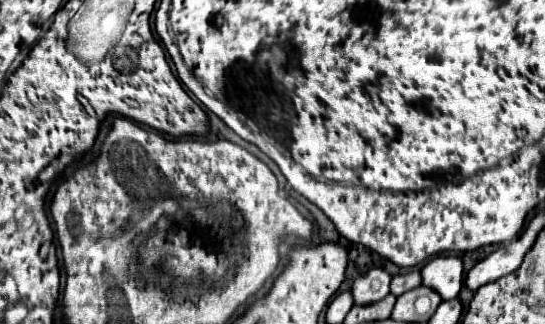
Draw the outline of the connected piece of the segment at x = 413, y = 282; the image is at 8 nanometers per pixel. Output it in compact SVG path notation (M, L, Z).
M407 272L407 274L401 274L401 276L393 276L393 280L391 280L391 294L401 296L401 294L417 288L419 284L421 284L419 272Z

